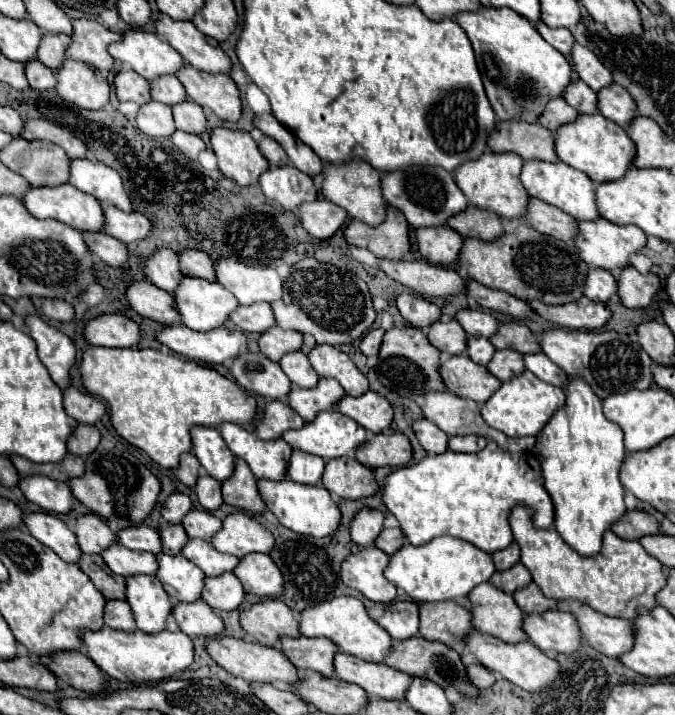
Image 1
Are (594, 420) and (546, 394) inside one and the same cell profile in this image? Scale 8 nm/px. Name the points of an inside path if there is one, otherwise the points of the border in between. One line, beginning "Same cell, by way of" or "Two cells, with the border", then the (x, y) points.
Two cells, with the border (537, 437), (544, 429), (544, 426), (548, 425), (552, 416), (566, 406), (565, 389)

